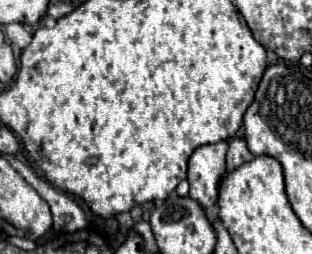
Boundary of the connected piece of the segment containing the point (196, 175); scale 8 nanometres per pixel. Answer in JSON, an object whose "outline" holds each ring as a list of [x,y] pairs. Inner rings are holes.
{"outline":[[[226,142],[206,144],[194,150],[188,162],[190,198],[202,208],[212,208],[218,200],[220,182],[226,174]]]}

